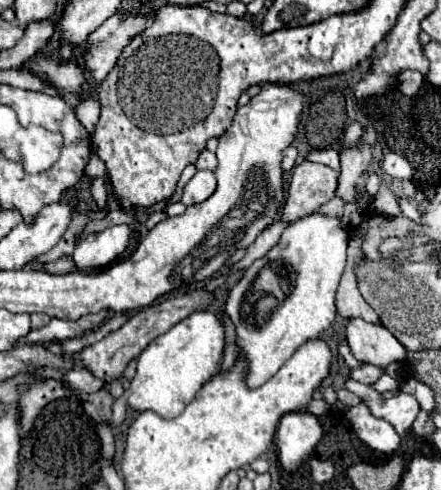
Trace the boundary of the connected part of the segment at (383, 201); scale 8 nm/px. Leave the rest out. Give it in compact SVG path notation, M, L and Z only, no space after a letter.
M381 183L377 195L375 195L375 201L373 201L373 207L379 215L383 217L395 217L395 215L401 215L401 209L399 209L399 203L395 199L395 195L389 191L387 183Z

